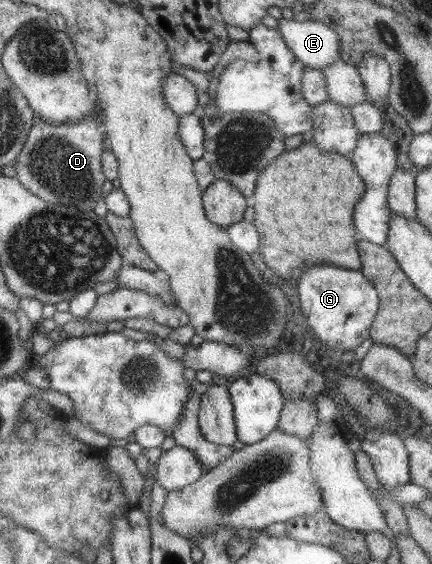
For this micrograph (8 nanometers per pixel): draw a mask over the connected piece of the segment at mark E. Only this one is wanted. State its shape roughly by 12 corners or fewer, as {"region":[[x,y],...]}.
{"region":[[280,18],[276,28],[305,67],[339,59],[338,34],[324,23]]}

